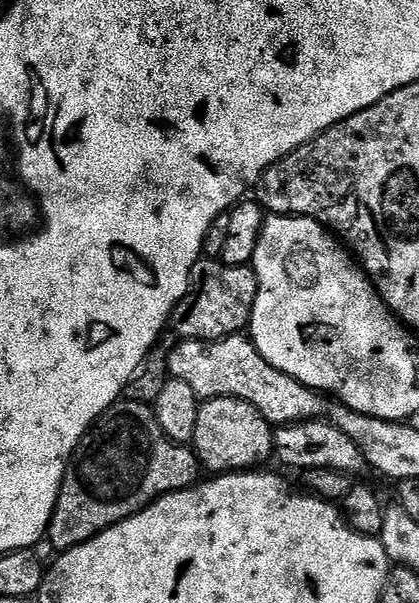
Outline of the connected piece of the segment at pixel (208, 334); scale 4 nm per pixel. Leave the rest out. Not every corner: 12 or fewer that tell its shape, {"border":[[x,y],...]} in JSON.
{"border":[[200,257],[173,309],[180,340],[213,341],[251,322],[250,266]]}

